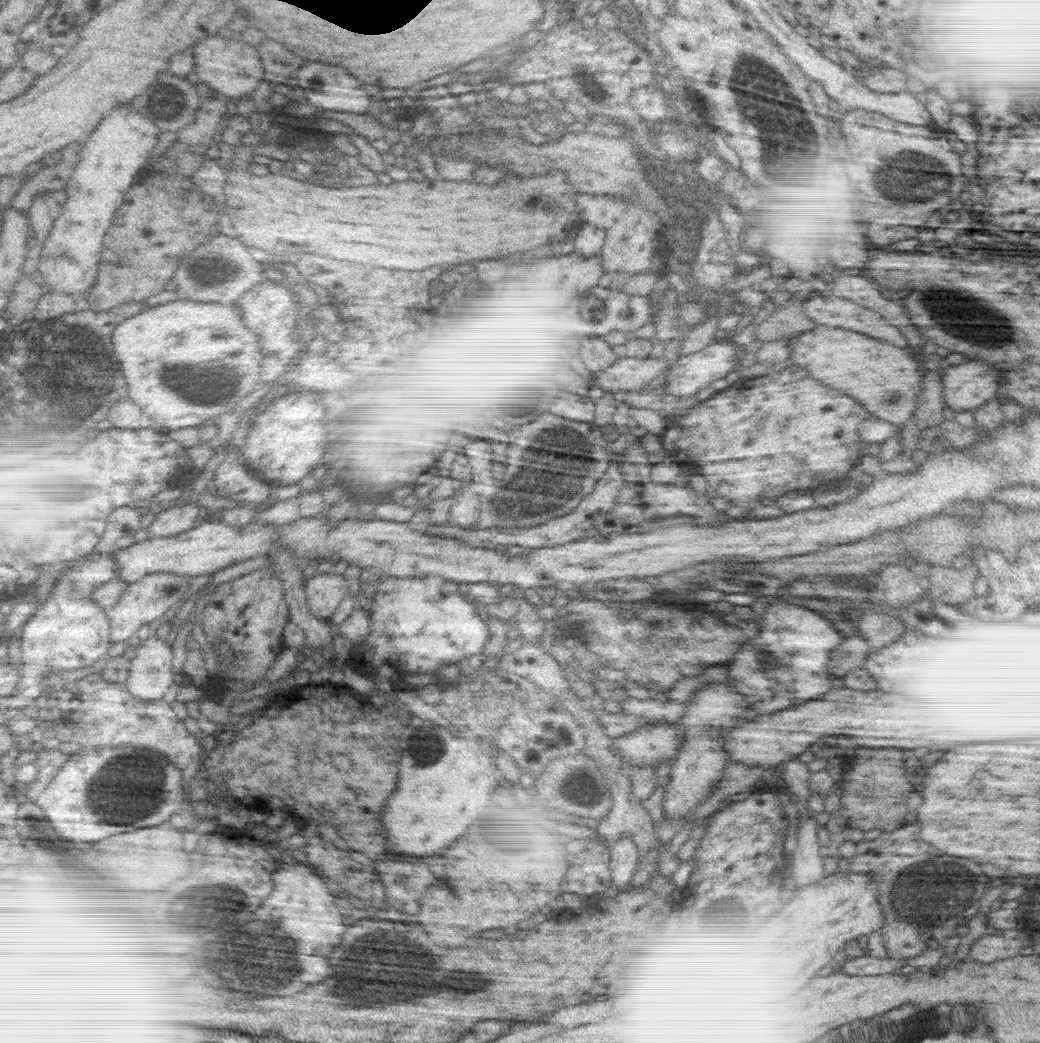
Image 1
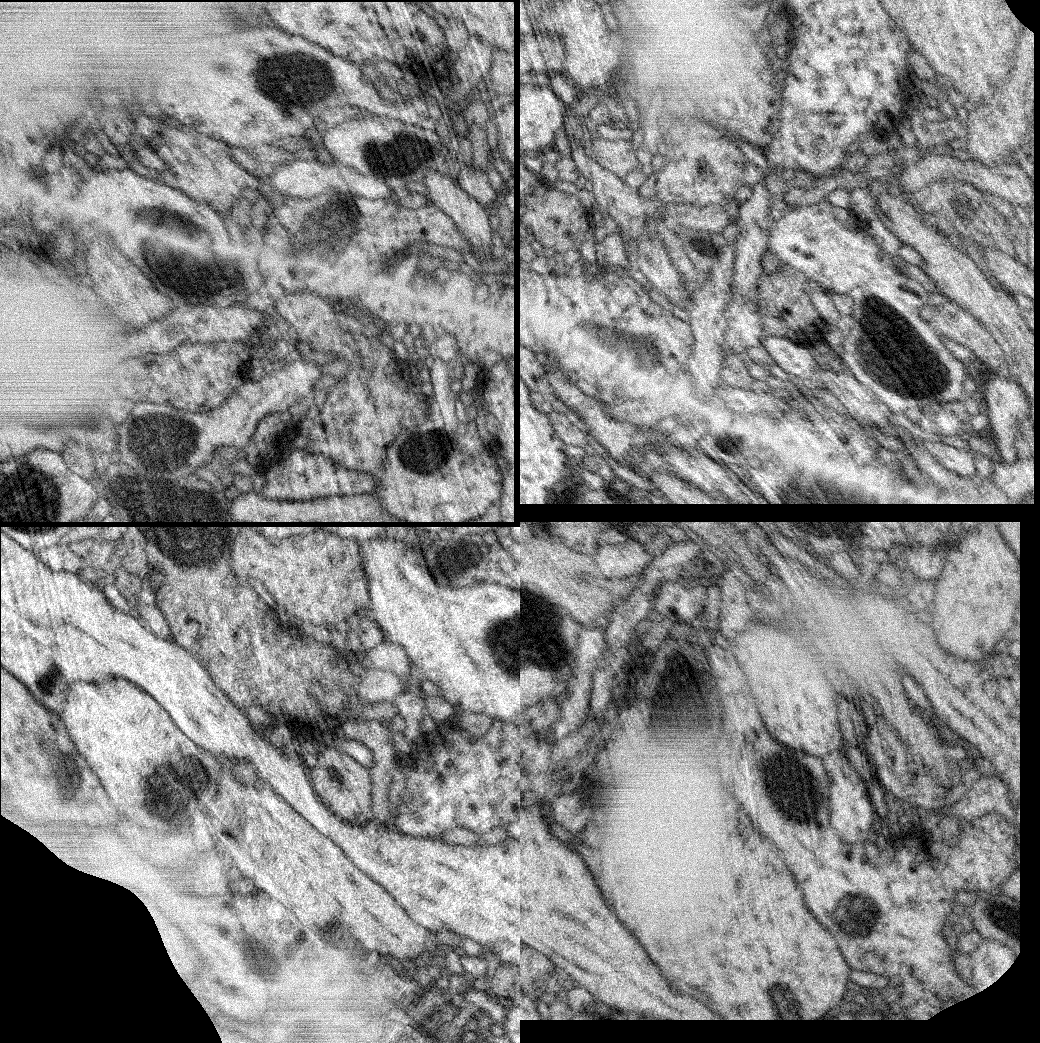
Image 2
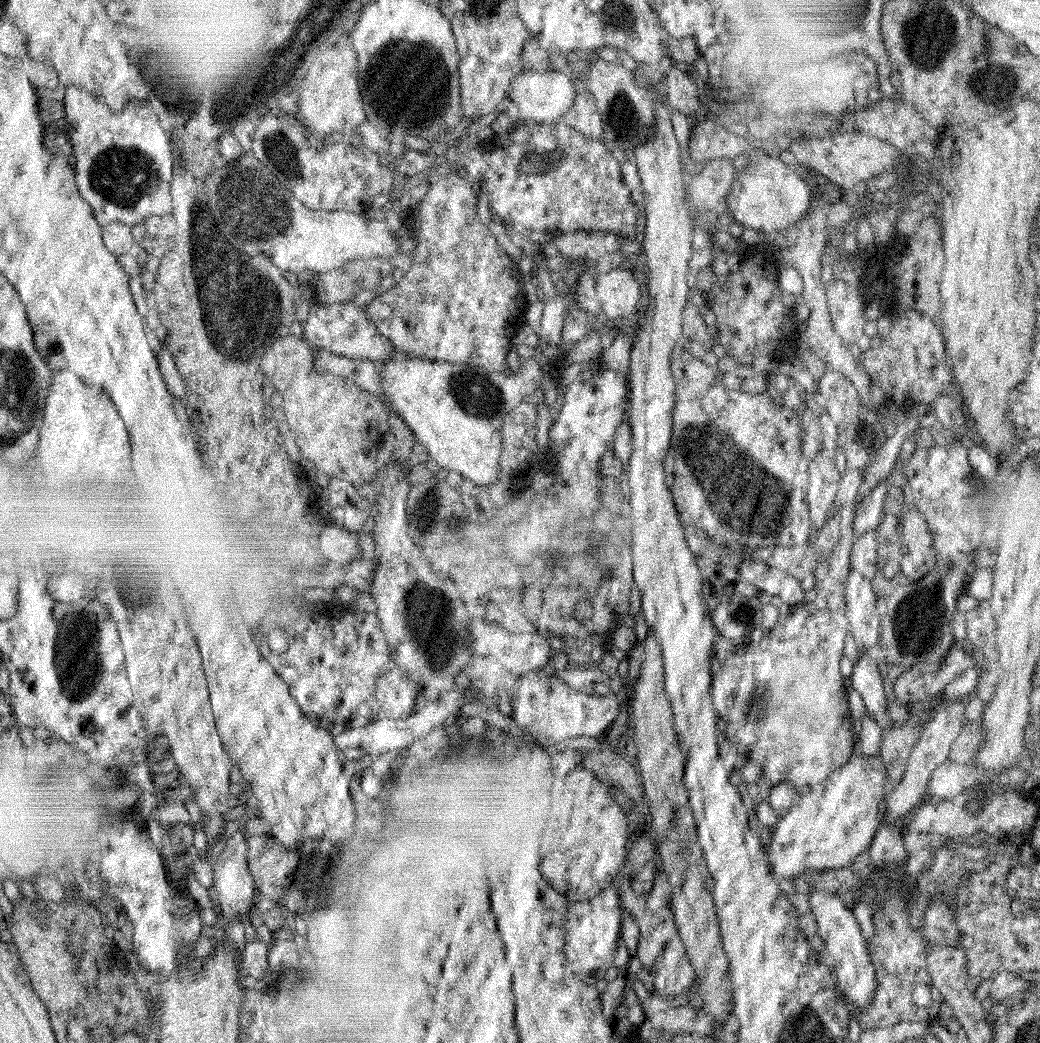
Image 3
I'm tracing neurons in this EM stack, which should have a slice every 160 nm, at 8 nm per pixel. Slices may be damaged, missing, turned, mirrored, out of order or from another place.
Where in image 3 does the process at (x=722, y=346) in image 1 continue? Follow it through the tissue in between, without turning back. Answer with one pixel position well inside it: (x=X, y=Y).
(x=866, y=680)

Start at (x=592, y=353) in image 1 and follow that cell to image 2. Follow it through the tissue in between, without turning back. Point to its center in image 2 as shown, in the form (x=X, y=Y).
(x=790, y=356)

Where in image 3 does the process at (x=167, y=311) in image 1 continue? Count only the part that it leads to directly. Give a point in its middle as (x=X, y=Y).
(x=848, y=83)

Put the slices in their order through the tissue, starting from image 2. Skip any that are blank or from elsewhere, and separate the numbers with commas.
2, 3, 1

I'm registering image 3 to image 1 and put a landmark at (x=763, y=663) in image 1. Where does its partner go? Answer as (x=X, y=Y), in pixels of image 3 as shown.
(x=560, y=688)

